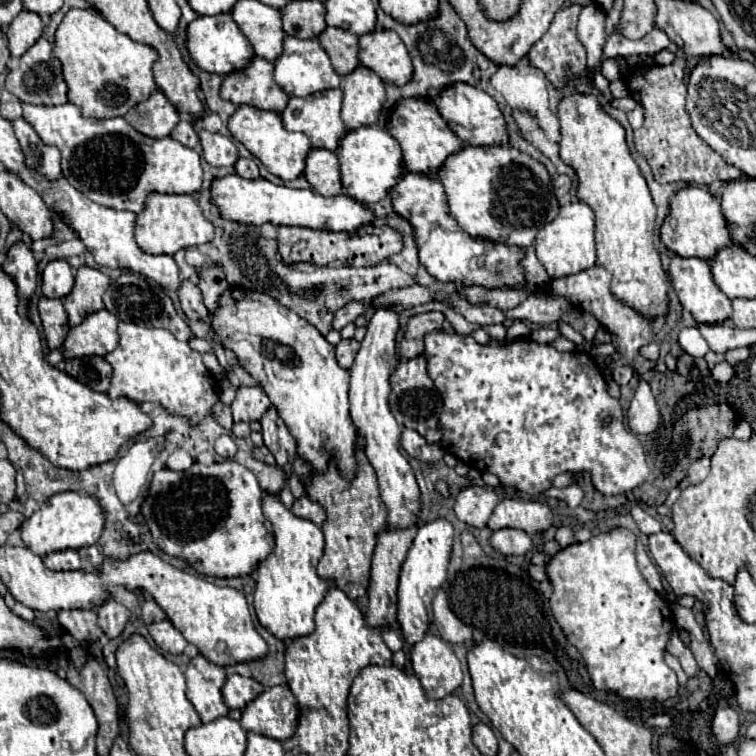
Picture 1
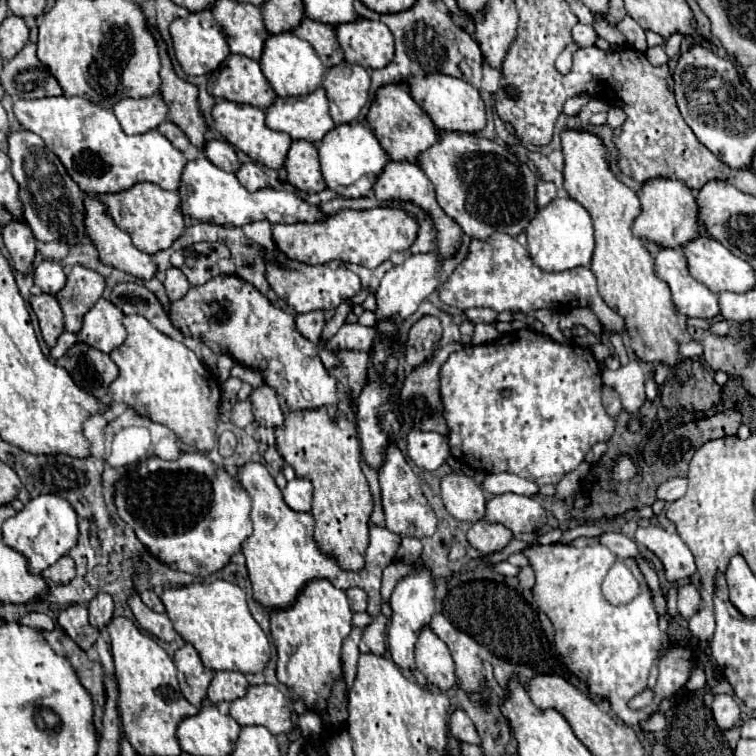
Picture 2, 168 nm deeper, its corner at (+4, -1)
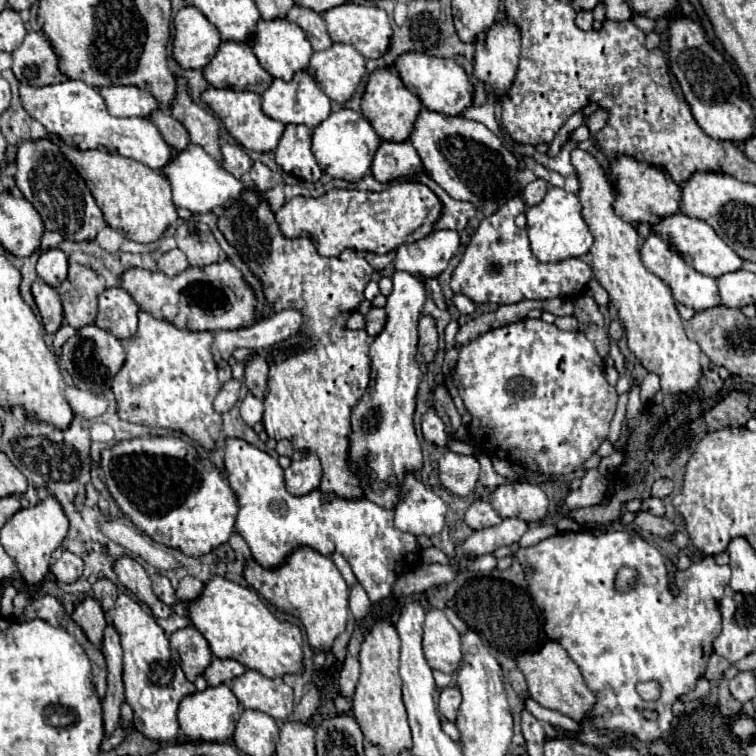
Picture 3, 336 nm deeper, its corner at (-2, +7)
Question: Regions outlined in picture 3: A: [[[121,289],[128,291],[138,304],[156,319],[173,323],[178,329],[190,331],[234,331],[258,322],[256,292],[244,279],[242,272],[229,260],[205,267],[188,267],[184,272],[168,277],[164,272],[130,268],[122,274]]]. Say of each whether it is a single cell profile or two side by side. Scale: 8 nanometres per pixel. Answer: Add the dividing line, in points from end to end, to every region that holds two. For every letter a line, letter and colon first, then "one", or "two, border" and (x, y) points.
A: one

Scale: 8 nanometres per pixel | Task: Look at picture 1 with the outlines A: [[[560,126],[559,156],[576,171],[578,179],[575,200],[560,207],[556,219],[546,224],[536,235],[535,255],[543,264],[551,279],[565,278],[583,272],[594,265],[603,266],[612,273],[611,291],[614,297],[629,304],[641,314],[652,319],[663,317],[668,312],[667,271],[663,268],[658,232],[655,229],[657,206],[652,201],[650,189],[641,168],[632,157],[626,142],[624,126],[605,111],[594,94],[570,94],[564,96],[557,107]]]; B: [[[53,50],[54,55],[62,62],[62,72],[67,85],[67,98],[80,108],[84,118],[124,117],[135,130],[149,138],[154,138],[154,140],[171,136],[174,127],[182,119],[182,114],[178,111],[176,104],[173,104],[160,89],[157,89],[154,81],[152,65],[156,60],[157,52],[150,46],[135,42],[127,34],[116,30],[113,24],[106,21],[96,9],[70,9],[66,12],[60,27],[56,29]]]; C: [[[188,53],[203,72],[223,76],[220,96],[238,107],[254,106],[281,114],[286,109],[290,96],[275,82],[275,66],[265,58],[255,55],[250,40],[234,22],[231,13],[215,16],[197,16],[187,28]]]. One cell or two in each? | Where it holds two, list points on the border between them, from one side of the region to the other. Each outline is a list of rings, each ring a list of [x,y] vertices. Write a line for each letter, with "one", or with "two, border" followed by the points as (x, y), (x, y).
A: two, border (575, 199), (583, 201), (594, 214), (594, 245), (597, 264)
B: two, border (156, 89), (140, 103), (134, 105), (123, 116)
C: two, border (254, 54), (247, 66), (240, 70), (232, 71), (223, 77)

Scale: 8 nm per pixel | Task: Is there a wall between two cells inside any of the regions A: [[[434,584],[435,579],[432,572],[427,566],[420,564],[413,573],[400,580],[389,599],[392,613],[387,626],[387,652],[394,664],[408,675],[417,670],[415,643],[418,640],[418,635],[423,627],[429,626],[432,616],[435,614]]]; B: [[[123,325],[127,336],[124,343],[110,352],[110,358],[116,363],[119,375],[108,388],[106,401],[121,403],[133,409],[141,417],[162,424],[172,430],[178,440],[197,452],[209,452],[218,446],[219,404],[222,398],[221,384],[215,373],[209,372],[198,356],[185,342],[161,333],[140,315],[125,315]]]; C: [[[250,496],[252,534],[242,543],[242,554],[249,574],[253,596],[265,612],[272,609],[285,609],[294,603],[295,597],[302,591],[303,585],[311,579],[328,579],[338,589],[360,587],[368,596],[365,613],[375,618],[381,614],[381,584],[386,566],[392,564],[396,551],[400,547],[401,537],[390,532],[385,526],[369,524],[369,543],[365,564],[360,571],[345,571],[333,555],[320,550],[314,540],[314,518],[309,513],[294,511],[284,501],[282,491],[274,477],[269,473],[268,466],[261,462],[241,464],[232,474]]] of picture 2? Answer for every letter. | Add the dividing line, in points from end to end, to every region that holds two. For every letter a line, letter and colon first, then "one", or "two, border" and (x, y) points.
A: one
B: one
C: one

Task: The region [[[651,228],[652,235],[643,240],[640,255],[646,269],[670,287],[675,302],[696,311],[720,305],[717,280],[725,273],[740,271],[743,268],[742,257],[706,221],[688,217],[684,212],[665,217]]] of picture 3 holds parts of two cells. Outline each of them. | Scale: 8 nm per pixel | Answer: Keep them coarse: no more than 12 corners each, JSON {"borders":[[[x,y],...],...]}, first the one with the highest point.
{"borders":[[[679,212],[651,228],[718,280],[742,257],[706,221]],[[656,232],[643,240],[646,269],[675,302],[696,311],[721,304],[717,279],[688,265]]]}

